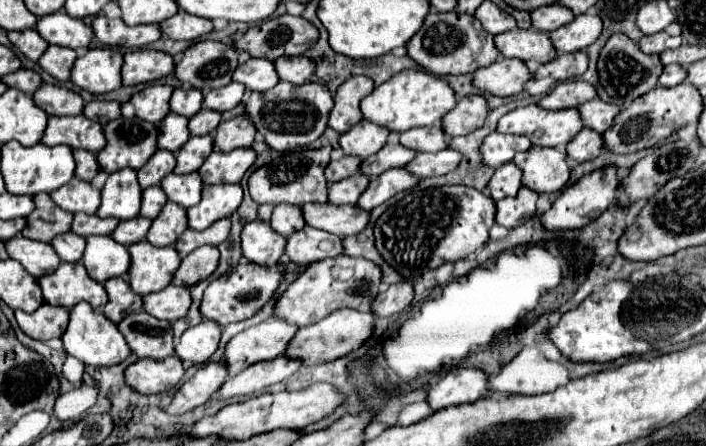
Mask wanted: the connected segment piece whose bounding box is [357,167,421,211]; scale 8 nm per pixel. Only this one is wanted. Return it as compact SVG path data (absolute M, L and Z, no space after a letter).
M403 167L397 169L389 169L385 173L381 173L379 177L373 177L369 183L369 189L365 189L365 193L361 195L361 201L357 203L359 207L363 207L365 211L375 209L377 205L385 203L387 199L391 199L393 195L413 189L417 183L421 181L421 177L413 177L413 173L409 173Z

